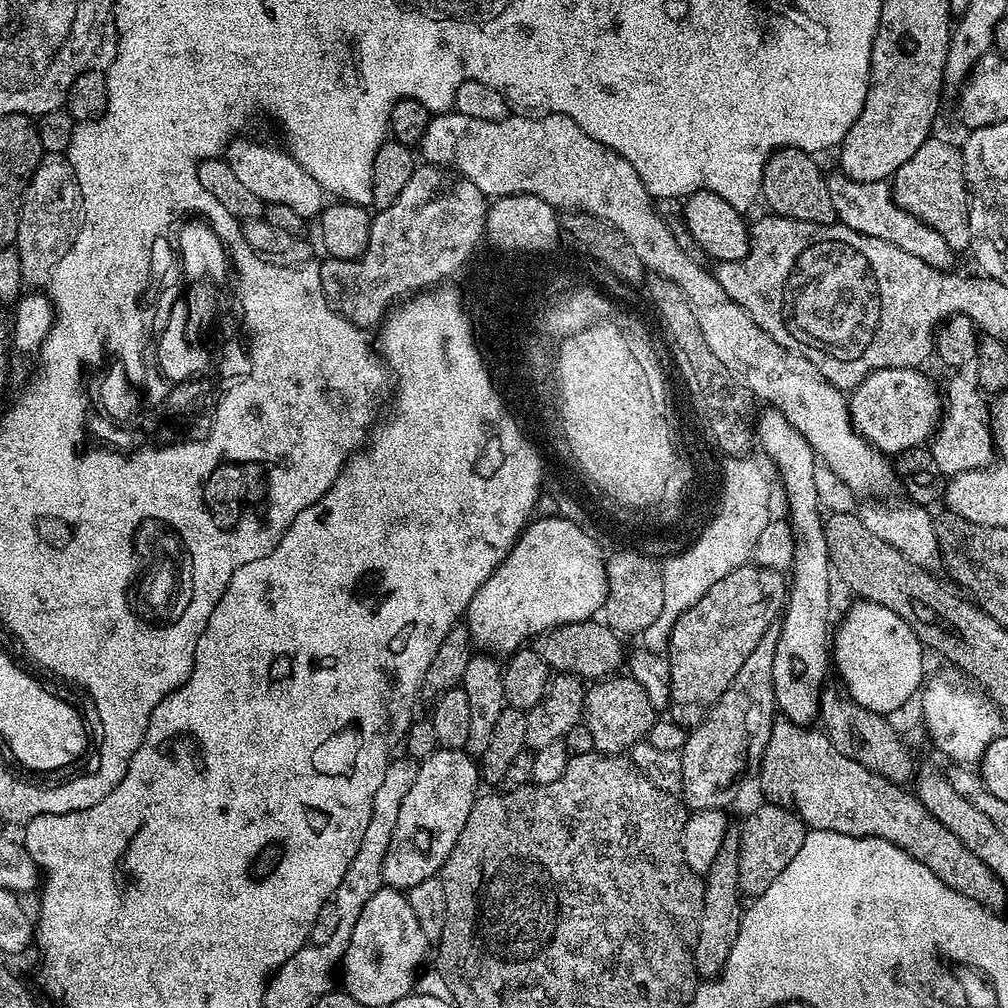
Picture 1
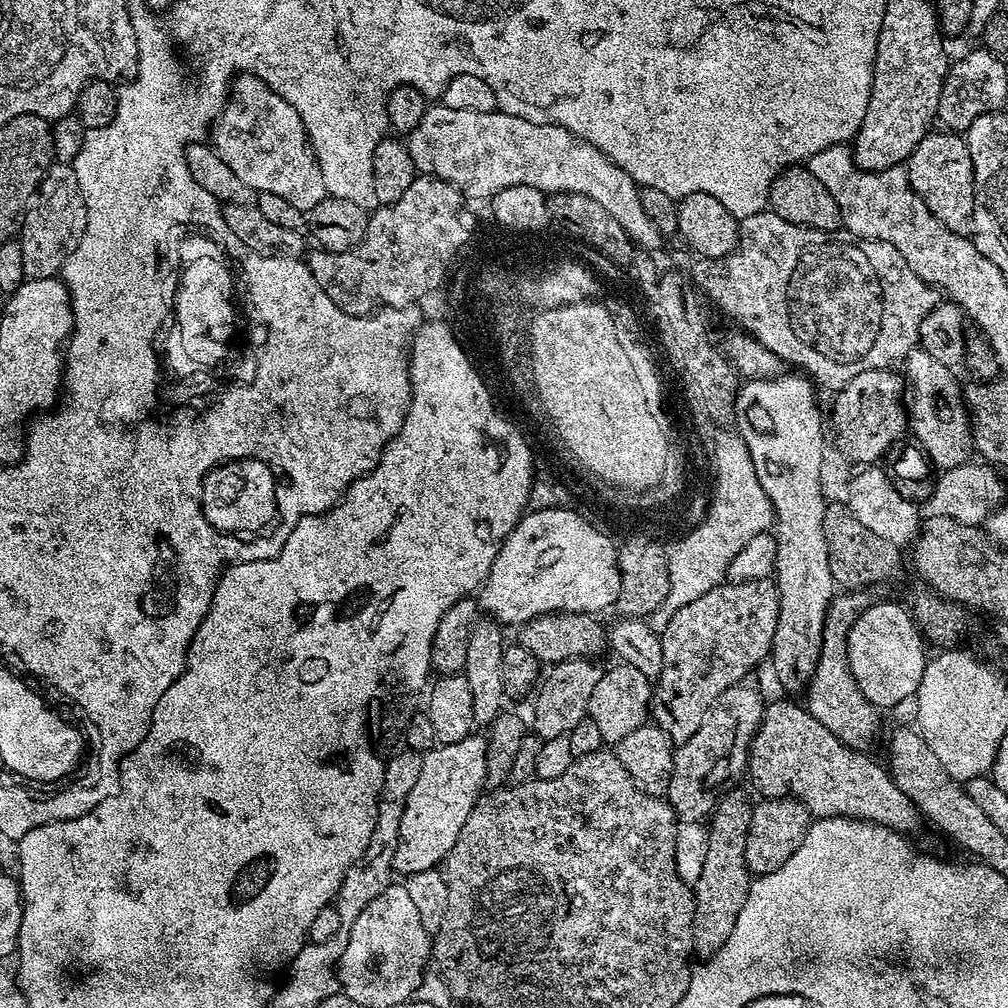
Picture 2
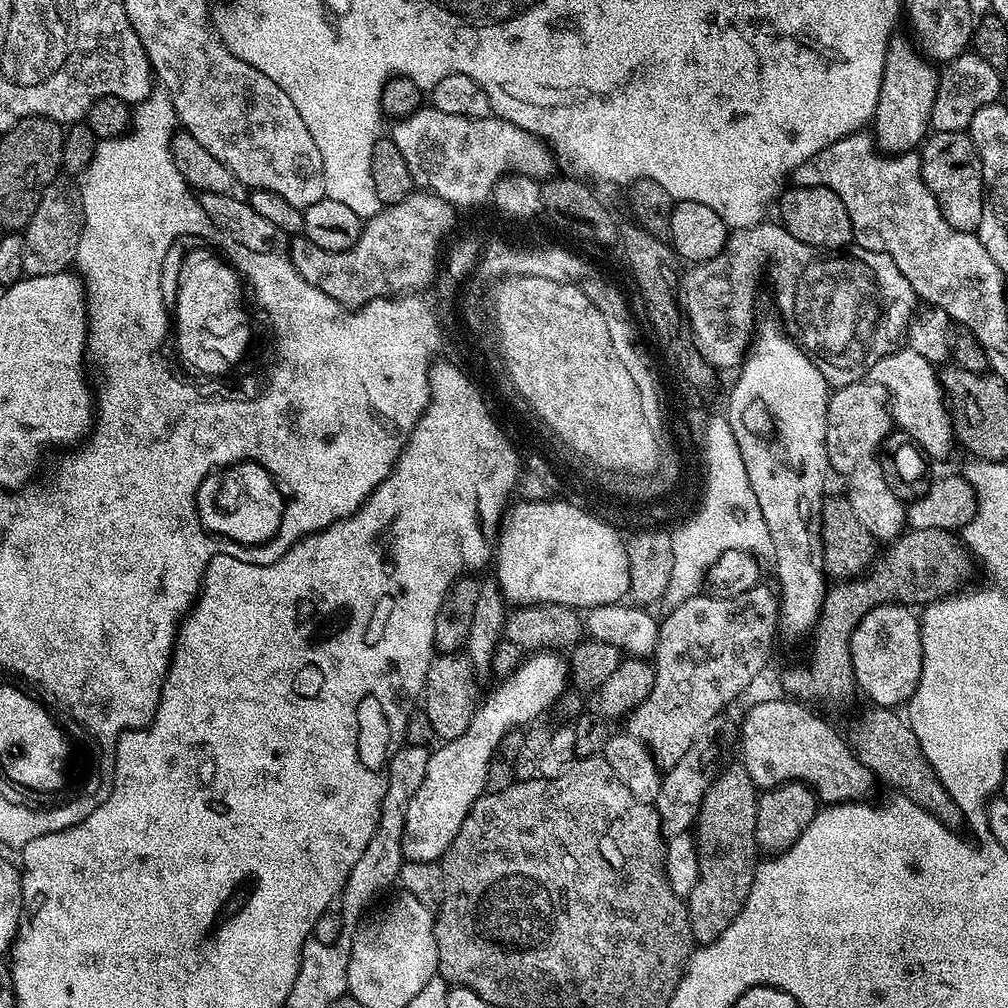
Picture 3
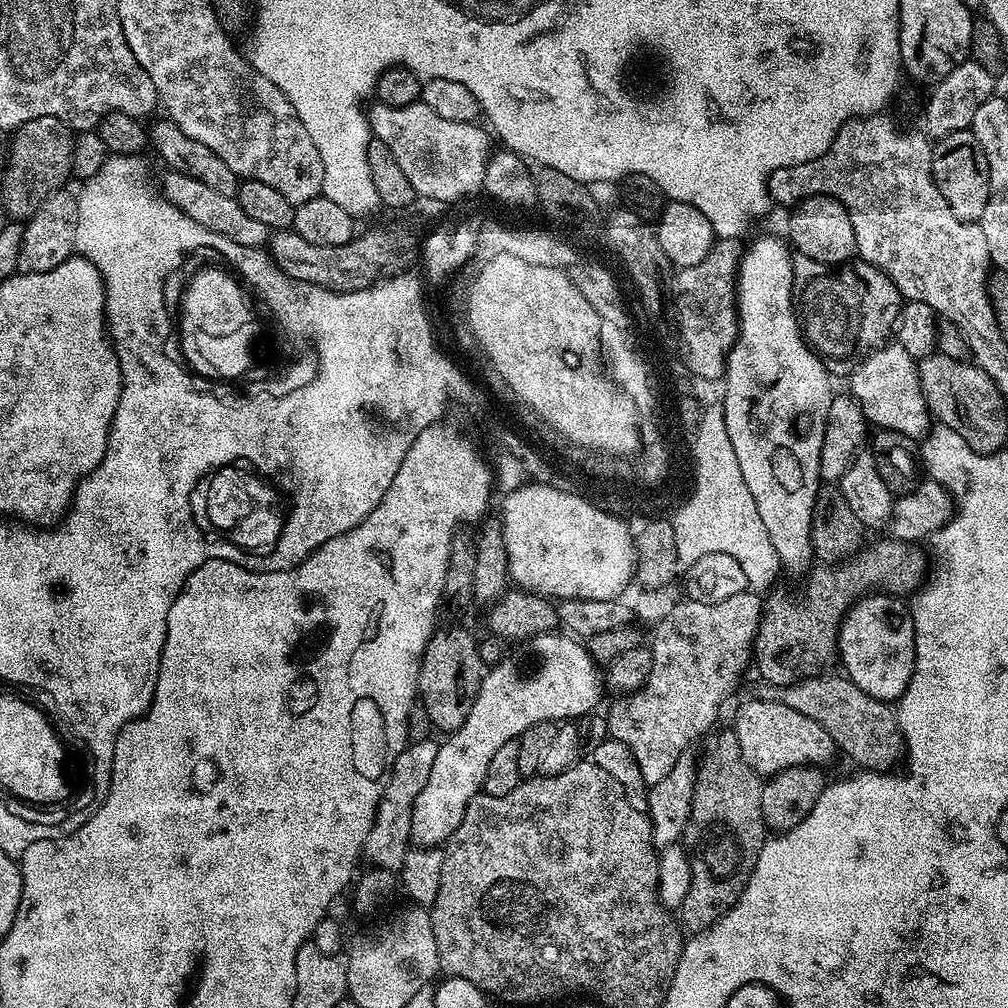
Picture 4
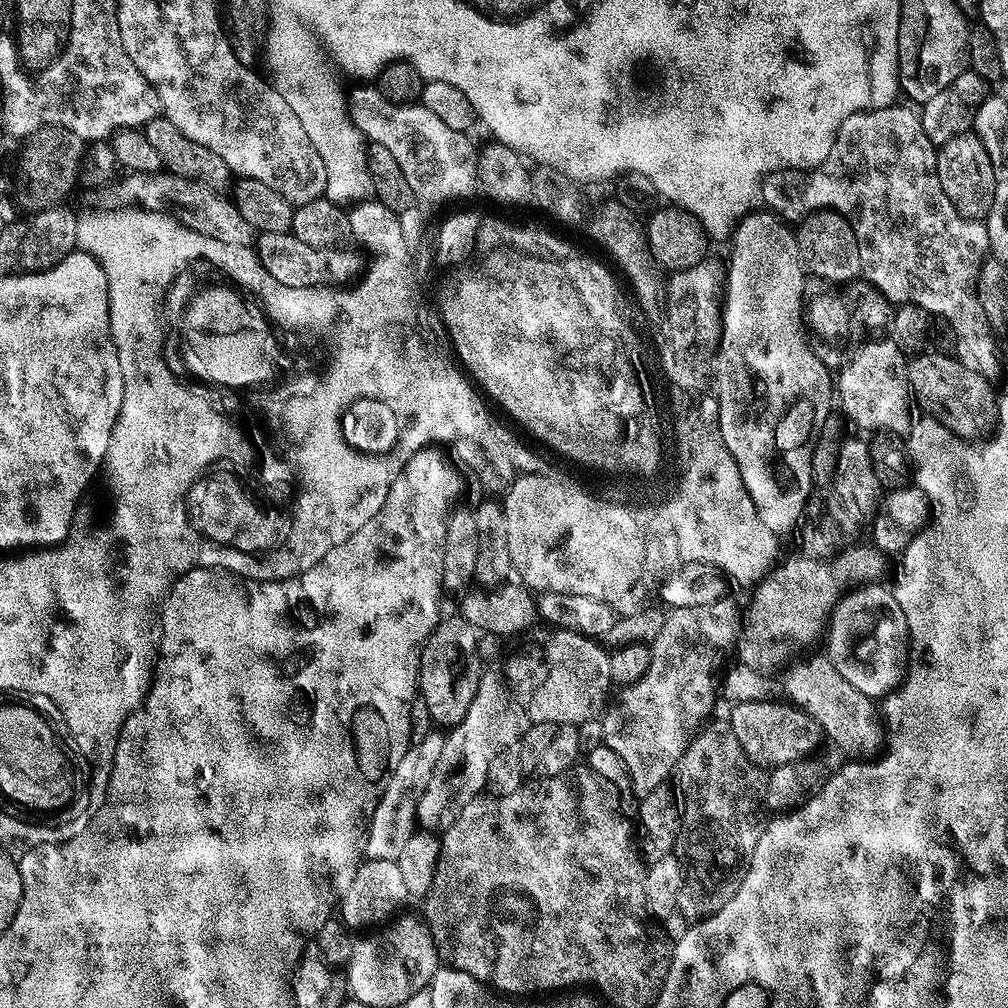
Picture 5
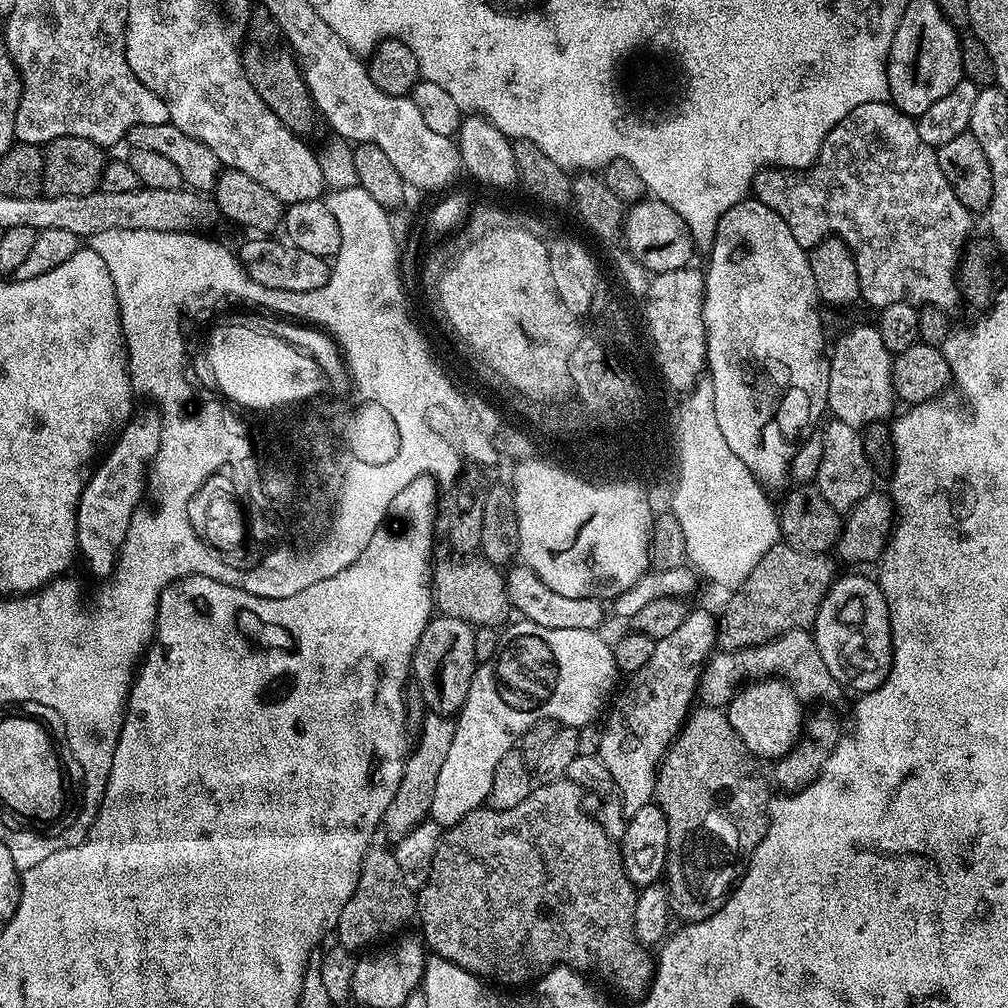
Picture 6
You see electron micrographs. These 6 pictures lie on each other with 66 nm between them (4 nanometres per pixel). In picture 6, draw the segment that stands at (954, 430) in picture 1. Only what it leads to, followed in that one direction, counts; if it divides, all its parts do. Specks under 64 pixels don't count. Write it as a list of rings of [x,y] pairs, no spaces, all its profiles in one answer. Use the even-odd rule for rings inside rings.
[[[875,325],[854,326],[837,340],[830,350],[828,383],[828,408],[835,419],[860,430],[868,423],[889,417],[887,415],[896,404],[891,357]]]

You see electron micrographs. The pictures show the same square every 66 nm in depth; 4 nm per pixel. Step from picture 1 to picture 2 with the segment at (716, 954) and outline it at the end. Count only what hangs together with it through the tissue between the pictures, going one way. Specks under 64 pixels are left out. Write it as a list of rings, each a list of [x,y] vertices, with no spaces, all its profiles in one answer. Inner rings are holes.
[[[724,794],[716,801],[716,808],[707,821],[706,859],[702,862],[702,875],[694,885],[696,905],[692,946],[697,957],[710,957],[726,946],[726,938],[730,938],[734,922],[738,922],[742,906],[746,906],[746,894],[754,879],[746,866],[746,834],[750,830],[751,817],[752,804],[749,801]]]

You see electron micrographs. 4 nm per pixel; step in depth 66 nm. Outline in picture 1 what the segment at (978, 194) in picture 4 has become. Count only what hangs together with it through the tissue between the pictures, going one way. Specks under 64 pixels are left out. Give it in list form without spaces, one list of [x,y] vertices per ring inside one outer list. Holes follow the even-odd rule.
[[[929,138],[914,150],[914,155],[891,177],[890,187],[896,205],[914,214],[926,226],[938,230],[953,250],[967,249],[972,243],[968,209],[970,197],[964,181],[964,154],[948,140]]]

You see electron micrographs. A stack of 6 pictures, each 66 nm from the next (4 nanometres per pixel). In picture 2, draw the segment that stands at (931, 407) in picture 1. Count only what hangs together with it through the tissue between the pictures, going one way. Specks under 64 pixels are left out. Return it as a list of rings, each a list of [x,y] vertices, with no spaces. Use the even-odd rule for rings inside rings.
[[[885,368],[862,371],[835,393],[830,426],[834,428],[837,447],[853,463],[864,466],[877,463],[879,456],[880,459],[885,457],[890,445],[901,439],[907,431],[908,410],[900,402],[903,392],[905,395],[906,384],[903,377],[895,372]]]

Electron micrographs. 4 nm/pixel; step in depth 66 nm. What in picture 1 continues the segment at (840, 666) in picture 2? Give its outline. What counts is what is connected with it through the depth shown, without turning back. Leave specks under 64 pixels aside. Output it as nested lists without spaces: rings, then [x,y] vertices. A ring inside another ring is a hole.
[[[825,690],[820,693],[818,720],[821,725],[824,723],[822,731],[830,738],[834,750],[838,750],[846,758],[854,758],[859,764],[866,766],[866,770],[901,786],[907,785],[907,780],[909,783],[915,777],[917,767],[912,762],[912,754],[885,713],[858,706],[843,691]]]

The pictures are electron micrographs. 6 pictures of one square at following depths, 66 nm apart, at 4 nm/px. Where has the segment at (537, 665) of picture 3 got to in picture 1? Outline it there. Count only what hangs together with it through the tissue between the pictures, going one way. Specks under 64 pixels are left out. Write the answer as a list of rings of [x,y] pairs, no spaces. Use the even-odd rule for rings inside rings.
[[[440,748],[433,756],[419,761],[419,765],[418,778],[414,778],[414,786],[410,786],[402,807],[398,809],[398,822],[394,822],[394,834],[390,834],[390,846],[386,846],[386,858],[382,862],[384,884],[389,888],[407,890],[439,873],[450,850],[454,850],[458,834],[462,834],[462,826],[466,826],[466,818],[470,818],[470,810],[478,795],[476,787],[482,784],[477,761],[464,750]]]

